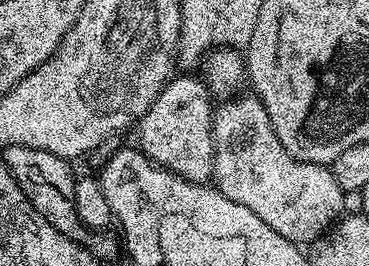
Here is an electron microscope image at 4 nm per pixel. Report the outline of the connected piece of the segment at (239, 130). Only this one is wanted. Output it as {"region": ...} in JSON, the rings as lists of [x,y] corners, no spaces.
{"region":[[[233,95],[221,100],[215,106],[212,115],[214,187],[219,193],[226,195],[226,199],[234,199],[234,203],[242,203],[242,207],[250,207],[250,211],[254,211],[254,215],[258,215],[258,219],[262,219],[262,223],[266,223],[266,227],[274,227],[274,231],[278,231],[278,235],[290,239],[298,246],[311,246],[312,242],[327,233],[345,212],[345,191],[342,187],[338,187],[338,179],[334,179],[329,166],[306,163],[289,155],[286,147],[282,147],[282,143],[270,123],[270,115],[259,97],[255,95],[240,96]]]}

